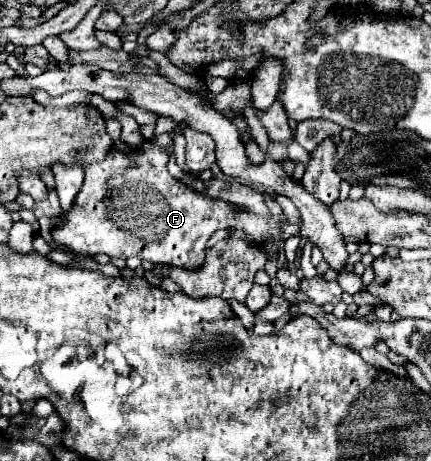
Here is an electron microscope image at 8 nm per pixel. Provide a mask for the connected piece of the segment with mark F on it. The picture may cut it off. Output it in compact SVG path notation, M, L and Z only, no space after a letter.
M151 146L139 152L109 150L101 162L87 164L85 182L79 194L75 196L73 206L67 212L63 212L63 216L53 226L51 234L57 246L63 246L83 256L95 256L95 254L107 254L111 258L139 256L143 260L149 260L151 264L173 264L187 270L197 268L201 266L201 262L205 262L205 244L211 238L211 234L217 230L227 230L227 228L241 230L247 234L247 240L251 244L265 242L265 236L271 234L275 244L281 248L277 220L271 214L269 216L253 214L247 208L239 208L235 204L203 196L191 190L185 182L173 178L167 170L167 162L169 162L169 156L165 148Z

